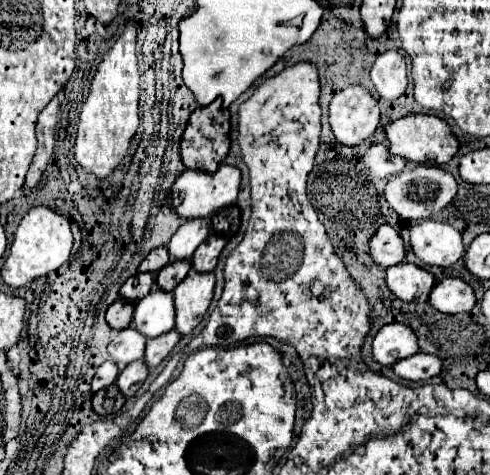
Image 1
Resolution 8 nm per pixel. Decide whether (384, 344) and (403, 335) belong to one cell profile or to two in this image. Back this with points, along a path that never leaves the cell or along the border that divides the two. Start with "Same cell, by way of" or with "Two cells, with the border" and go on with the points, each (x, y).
Same cell, by way of (394, 344)

